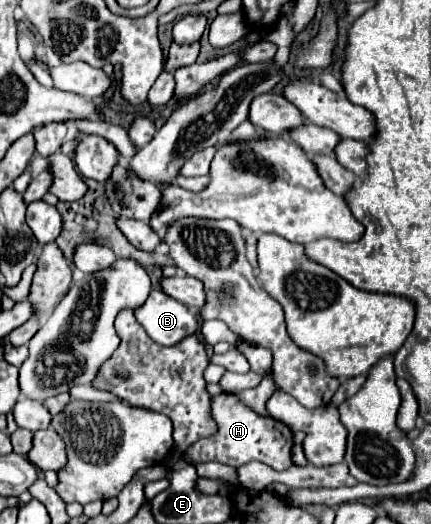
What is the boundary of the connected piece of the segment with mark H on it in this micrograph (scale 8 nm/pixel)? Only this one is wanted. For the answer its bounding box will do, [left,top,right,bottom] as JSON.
[187,395,293,471]

